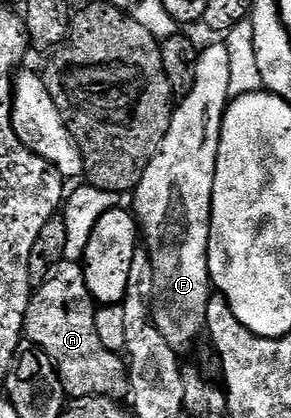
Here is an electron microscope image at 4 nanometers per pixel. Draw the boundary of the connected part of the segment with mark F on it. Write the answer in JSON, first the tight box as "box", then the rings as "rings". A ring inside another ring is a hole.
{"box":[132,43,232,346],"rings":[[[225,43],[210,44],[201,49],[198,54],[198,61],[195,64],[195,84],[191,93],[177,101],[174,117],[168,126],[168,134],[164,134],[164,142],[160,142],[158,152],[148,162],[144,174],[140,178],[137,188],[132,193],[134,205],[132,211],[137,219],[141,239],[145,244],[145,252],[152,258],[152,270],[154,271],[154,290],[152,293],[152,319],[154,324],[168,338],[168,342],[175,346],[186,344],[193,338],[194,332],[203,331],[206,328],[206,311],[208,302],[212,295],[210,282],[210,271],[208,270],[208,238],[210,237],[210,211],[212,210],[212,186],[216,182],[216,162],[218,161],[218,147],[220,146],[220,134],[222,133],[222,119],[226,113],[226,106],[232,99],[230,91],[230,75],[232,74],[232,58],[229,57],[229,50]]]}

